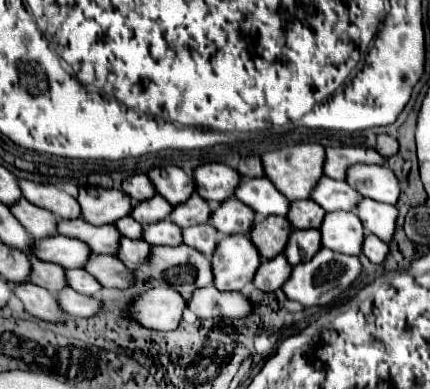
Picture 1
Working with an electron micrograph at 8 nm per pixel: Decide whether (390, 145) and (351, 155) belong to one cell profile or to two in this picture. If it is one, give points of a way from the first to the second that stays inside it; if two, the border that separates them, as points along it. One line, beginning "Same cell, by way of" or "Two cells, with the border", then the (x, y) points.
Two cells, with the border (374, 148), (375, 151), (378, 151), (381, 155), (383, 155), (383, 157), (387, 158)

